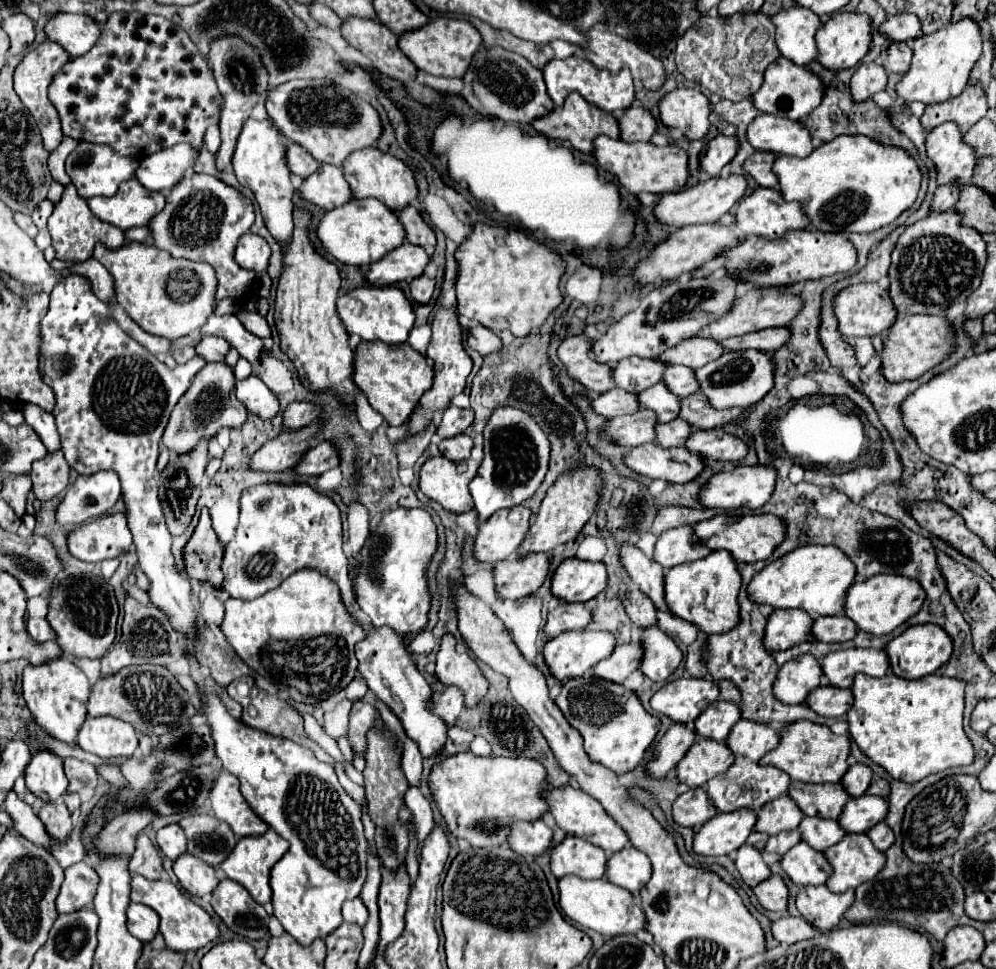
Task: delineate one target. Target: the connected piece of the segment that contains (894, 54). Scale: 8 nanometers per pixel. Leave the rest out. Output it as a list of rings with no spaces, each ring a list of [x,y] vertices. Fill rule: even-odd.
[[[892,42],[892,46],[888,46],[888,56],[884,60],[886,72],[904,74],[908,72],[910,62],[912,62],[912,48],[906,42]]]

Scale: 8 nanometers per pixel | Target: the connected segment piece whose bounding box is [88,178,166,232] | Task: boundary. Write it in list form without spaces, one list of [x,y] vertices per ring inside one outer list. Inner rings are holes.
[[[136,178],[120,184],[118,192],[112,198],[94,196],[88,198],[90,210],[104,222],[110,222],[124,232],[130,228],[146,226],[162,208],[164,208],[164,194],[150,192],[136,182]]]

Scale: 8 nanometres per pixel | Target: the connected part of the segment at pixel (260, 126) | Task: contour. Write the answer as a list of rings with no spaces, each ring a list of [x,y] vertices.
[[[248,118],[242,126],[232,156],[232,166],[238,182],[254,192],[266,228],[278,240],[278,244],[284,246],[292,236],[292,196],[294,196],[294,186],[290,184],[290,172],[286,168],[286,138],[280,132],[276,132],[268,120]]]

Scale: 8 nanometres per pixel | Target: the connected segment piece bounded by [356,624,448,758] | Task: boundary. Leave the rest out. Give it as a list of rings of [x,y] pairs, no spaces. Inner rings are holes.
[[[366,624],[370,630],[370,636],[362,642],[356,644],[356,658],[358,658],[358,672],[366,678],[368,688],[400,718],[408,738],[412,738],[420,754],[424,758],[438,756],[448,740],[448,724],[432,712],[430,702],[432,702],[432,688],[424,680],[424,676],[418,672],[416,664],[410,660],[402,636],[392,632],[390,628],[374,628]]]

